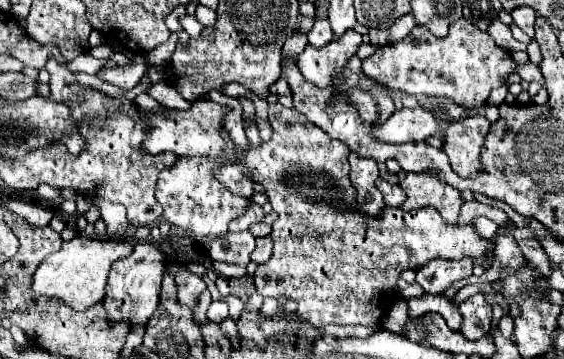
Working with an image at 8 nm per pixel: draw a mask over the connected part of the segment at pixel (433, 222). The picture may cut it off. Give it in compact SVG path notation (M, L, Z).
M280 103L269 105L269 123L272 127L273 134L269 141L263 141L261 145L253 145L253 143L247 143L247 147L243 149L243 153L239 151L239 147L233 143L233 159L235 163L239 165L245 165L245 177L251 179L253 183L259 183L265 187L265 195L273 207L273 211L279 215L277 221L273 223L273 241L275 241L275 251L273 251L273 257L259 265L253 279L255 279L255 287L257 291L263 295L263 297L279 297L279 295L287 295L289 299L297 299L299 303L299 321L289 321L291 327L297 327L301 321L305 323L311 323L313 327L323 327L323 325L329 325L329 323L335 323L335 325L379 325L381 319L383 319L383 309L389 307L391 301L385 299L385 293L387 295L393 295L395 293L395 287L397 287L397 281L399 281L399 275L401 271L405 269L417 269L417 267L423 267L425 263L429 263L431 259L437 259L437 257L443 257L443 259L463 259L463 257L471 257L475 263L483 263L487 261L485 255L487 255L487 249L489 249L489 241L481 239L473 225L465 225L465 227L459 227L459 225L451 225L451 223L445 223L441 221L441 215L437 215L437 211L433 211L431 207L423 207L423 209L413 209L413 211L401 211L399 207L385 207L383 213L379 217L367 217L365 213L361 213L357 207L355 207L355 191L351 187L351 181L349 181L349 163L347 163L347 157L349 157L349 147L345 147L345 143L337 141L337 139L331 139L323 129L319 129L317 125L309 123L305 119L305 115L284 107Z

